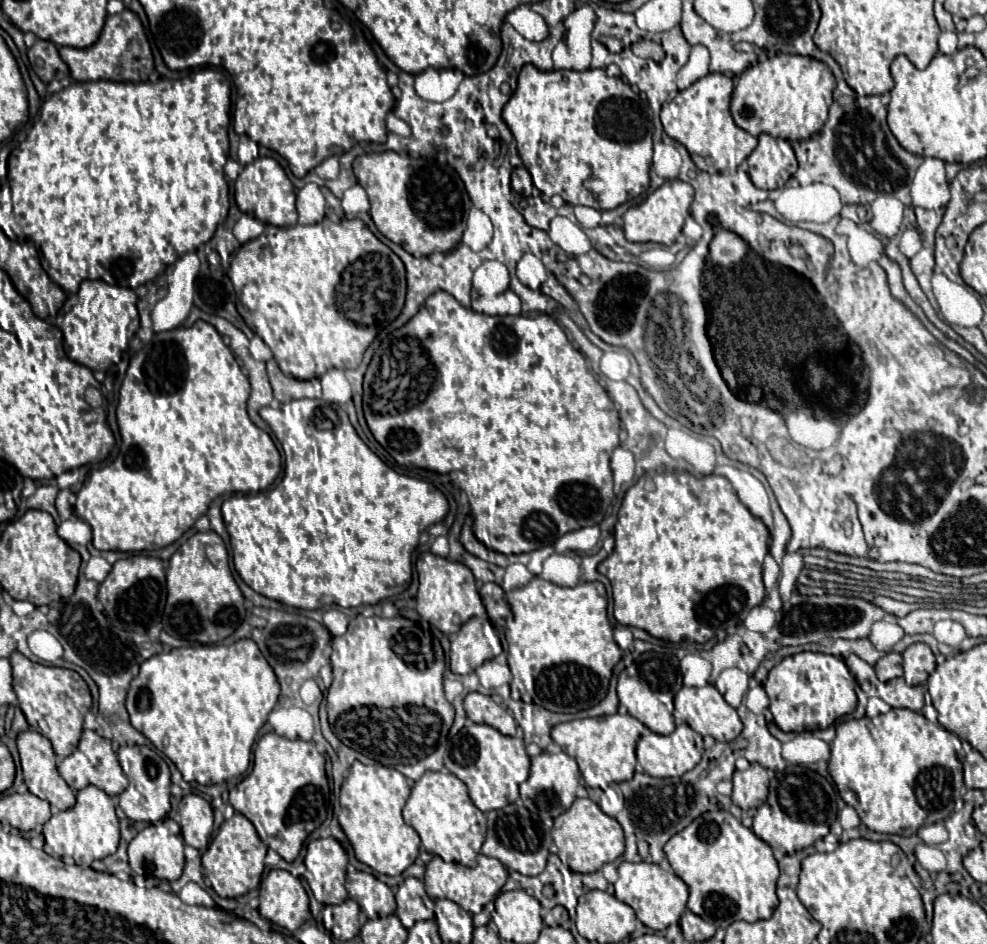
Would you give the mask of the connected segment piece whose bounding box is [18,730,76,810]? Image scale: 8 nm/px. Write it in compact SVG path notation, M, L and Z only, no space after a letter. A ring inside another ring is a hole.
M26 730L18 734L18 752L20 752L20 762L22 762L22 772L24 772L24 782L28 786L28 790L50 802L50 806L54 810L68 810L74 806L76 798L70 790L70 786L64 782L64 778L58 774L56 770L56 754L52 750L52 744L48 738L44 738L40 732L36 730Z

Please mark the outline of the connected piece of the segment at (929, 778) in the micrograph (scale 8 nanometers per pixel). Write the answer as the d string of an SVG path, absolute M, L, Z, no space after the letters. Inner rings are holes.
M892 708L876 718L864 716L846 720L836 728L836 738L830 746L832 756L828 760L828 772L842 800L852 806L860 820L874 832L912 836L922 826L944 822L950 816L950 804L954 810L954 800L964 792L963 766L958 755L962 749L961 740L908 708Z

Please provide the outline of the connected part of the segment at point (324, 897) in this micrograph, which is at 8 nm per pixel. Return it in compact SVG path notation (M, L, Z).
M336 838L312 840L306 846L306 882L320 904L342 904L348 896L344 888L348 858Z

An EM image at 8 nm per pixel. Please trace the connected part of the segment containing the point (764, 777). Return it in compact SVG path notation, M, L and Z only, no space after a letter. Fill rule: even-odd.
M750 764L744 772L734 772L734 792L732 802L744 812L758 808L768 798L768 774L760 764Z

